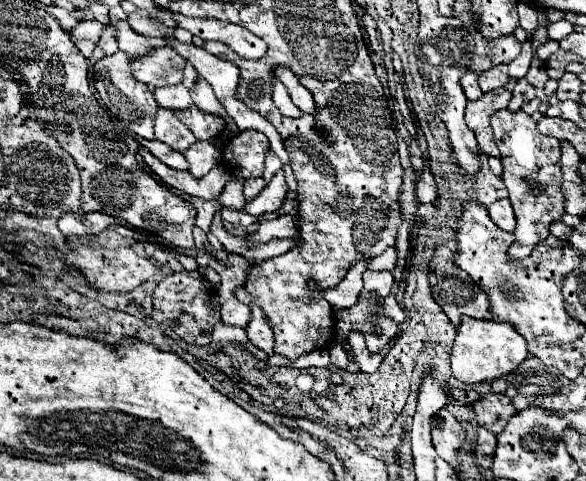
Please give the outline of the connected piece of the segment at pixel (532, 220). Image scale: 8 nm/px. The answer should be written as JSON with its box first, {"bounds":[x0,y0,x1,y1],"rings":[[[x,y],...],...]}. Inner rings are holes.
{"bounds":[491,109,565,259],"rings":[[[501,109],[495,115],[491,115],[491,127],[493,127],[493,139],[501,151],[501,163],[503,163],[503,183],[509,189],[509,201],[515,209],[517,227],[513,231],[515,243],[509,247],[509,255],[513,259],[523,259],[531,255],[533,247],[547,239],[549,225],[565,215],[563,211],[563,193],[561,193],[561,143],[555,137],[547,137],[539,133],[535,121],[525,111],[507,111]]]}

